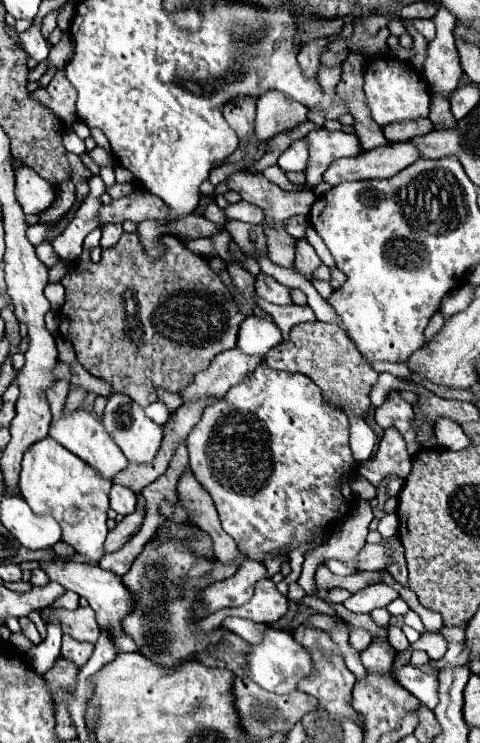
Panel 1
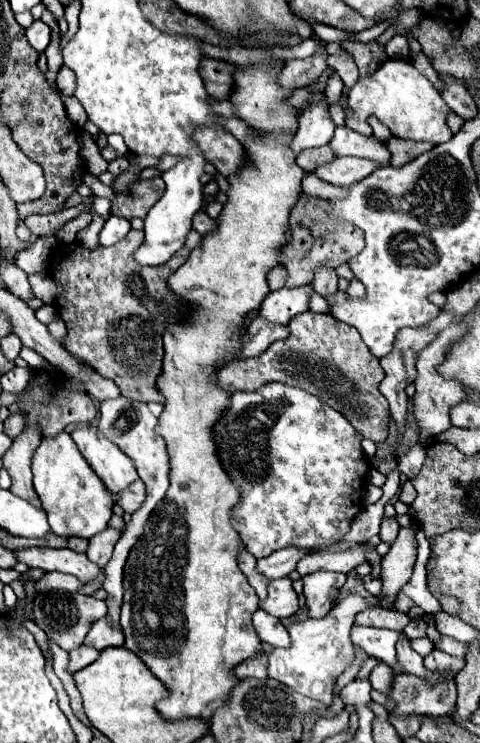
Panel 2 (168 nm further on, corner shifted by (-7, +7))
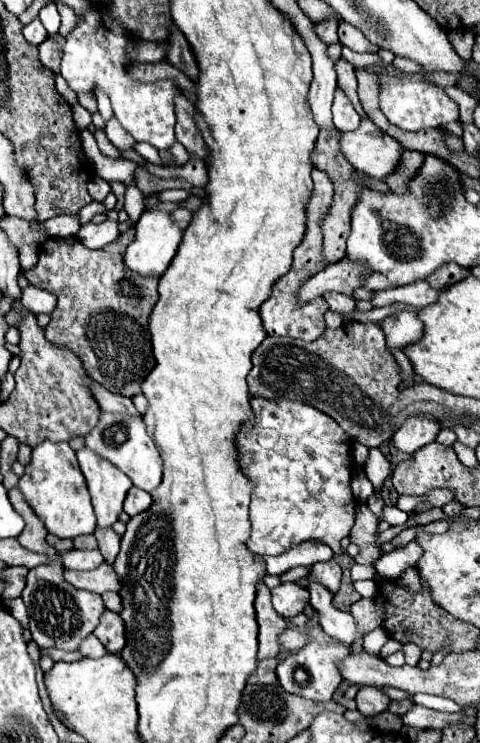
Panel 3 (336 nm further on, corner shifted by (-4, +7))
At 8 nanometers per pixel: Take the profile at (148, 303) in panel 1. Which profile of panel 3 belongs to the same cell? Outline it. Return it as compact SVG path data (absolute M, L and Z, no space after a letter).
M129 228L127 232L119 236L119 240L99 250L85 248L85 244L81 244L73 236L49 238L39 250L37 266L25 272L31 284L57 296L57 308L51 314L49 326L45 328L45 338L57 346L69 348L77 358L83 360L87 374L93 376L95 382L105 386L109 392L115 392L127 398L141 394L143 380L155 368L155 356L153 356L147 320L157 302L157 278L135 274L125 266L123 254L125 254L125 248L133 242L133 238L135 238L135 228Z

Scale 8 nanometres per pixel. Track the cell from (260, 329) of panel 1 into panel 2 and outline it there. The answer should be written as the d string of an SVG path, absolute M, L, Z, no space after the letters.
M312 284L302 288L280 288L270 292L260 306L260 314L274 324L288 324L292 316L310 310Z

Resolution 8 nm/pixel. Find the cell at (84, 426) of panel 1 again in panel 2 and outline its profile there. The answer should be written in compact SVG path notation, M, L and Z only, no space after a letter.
M94 426L74 430L72 440L114 498L138 480L132 460L128 460L128 456L124 456L110 440L104 440Z

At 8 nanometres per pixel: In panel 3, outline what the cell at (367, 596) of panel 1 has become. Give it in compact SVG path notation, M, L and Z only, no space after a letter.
M313 626L313 628L305 630L305 634L307 634L307 644L297 654L291 654L279 662L279 666L277 666L279 684L289 694L297 694L297 696L317 700L317 702L329 702L333 692L339 688L339 684L343 680L339 664L351 654L351 648L337 642L335 638L327 636L327 632L321 626Z

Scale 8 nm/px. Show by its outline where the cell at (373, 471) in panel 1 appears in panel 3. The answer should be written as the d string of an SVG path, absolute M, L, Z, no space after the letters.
M397 312L393 316L387 316L381 322L381 328L387 338L387 352L393 354L393 350L403 350L409 344L415 344L423 338L425 326L417 318L415 312Z

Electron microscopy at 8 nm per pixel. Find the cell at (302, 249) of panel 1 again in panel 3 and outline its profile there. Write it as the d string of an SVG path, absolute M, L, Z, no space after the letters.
M325 292L325 302L329 304L331 310L335 312L343 312L345 316L355 308L355 300L351 296L345 296L345 294L339 294L339 292Z

